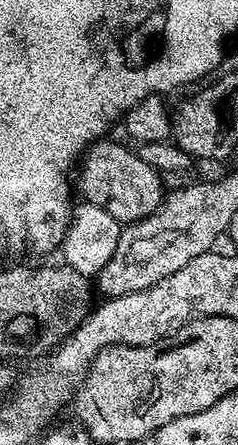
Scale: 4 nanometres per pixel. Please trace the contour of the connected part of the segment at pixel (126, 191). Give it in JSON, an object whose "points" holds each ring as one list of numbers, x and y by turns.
{"points":[[107,142,90,144,82,156,83,168,79,175,83,178,83,197,86,202,106,208,119,224,141,222,162,206,165,198,164,176,153,165,141,161,131,147,129,149,119,143]]}

